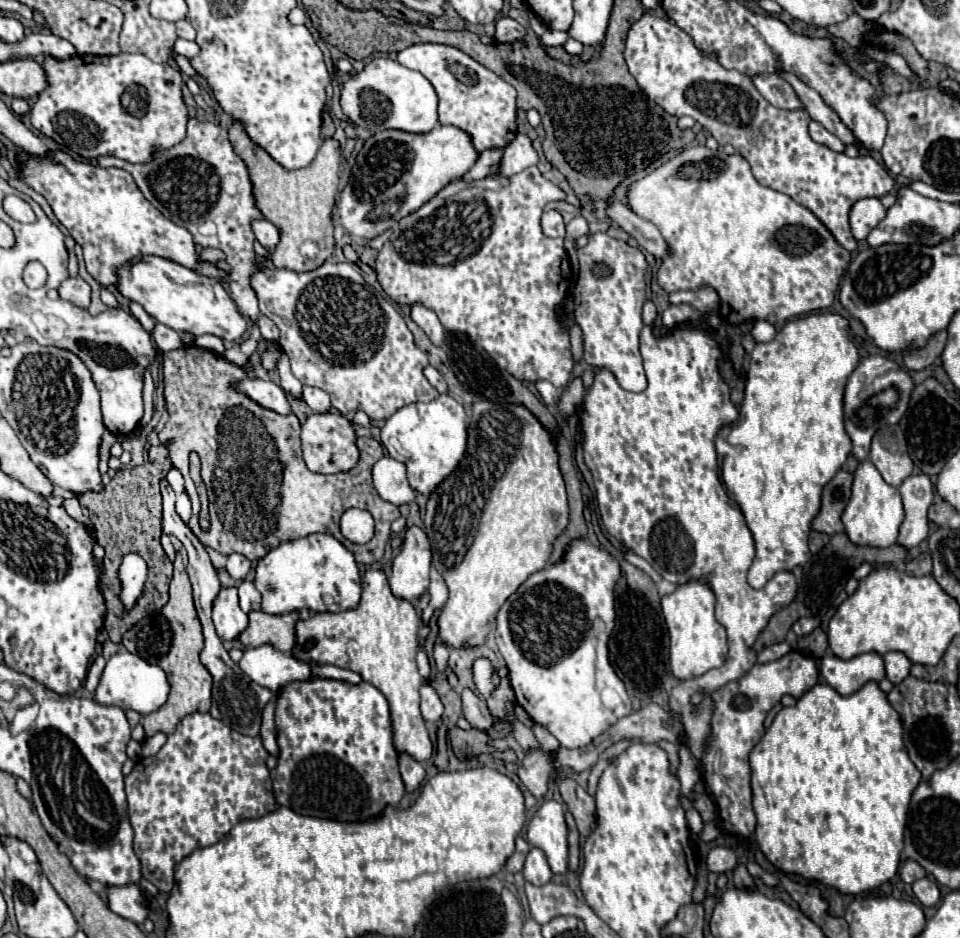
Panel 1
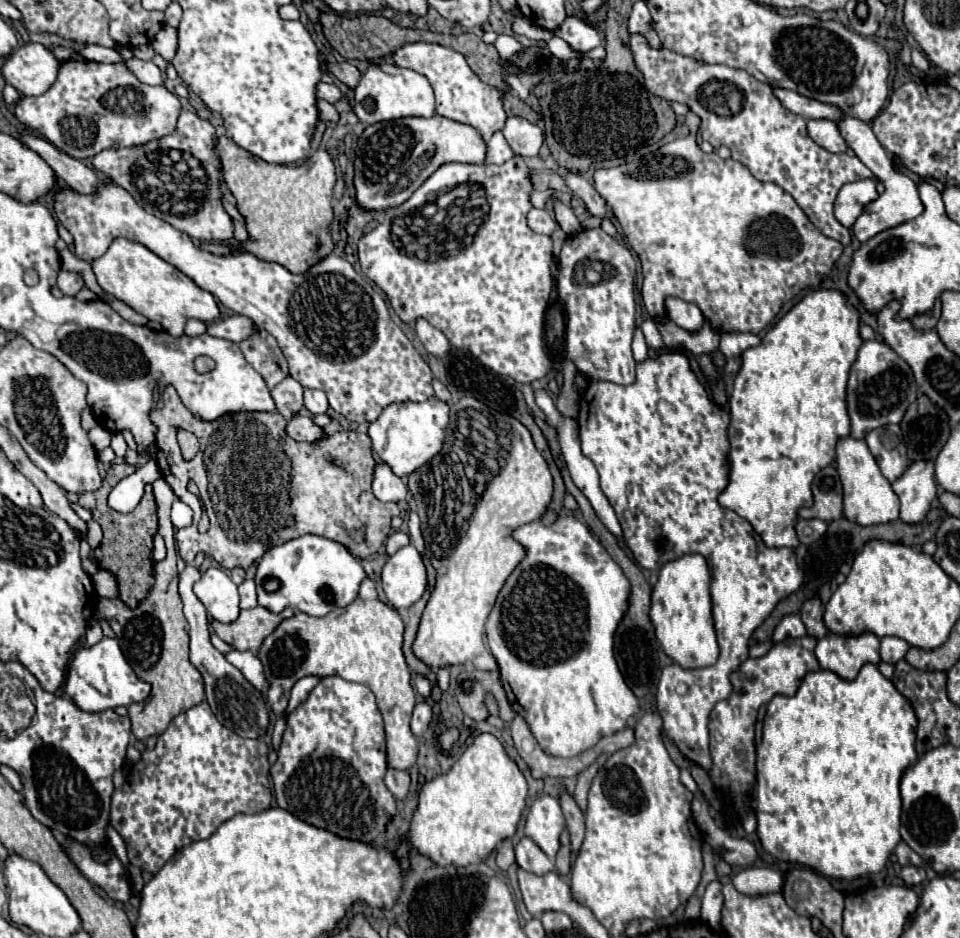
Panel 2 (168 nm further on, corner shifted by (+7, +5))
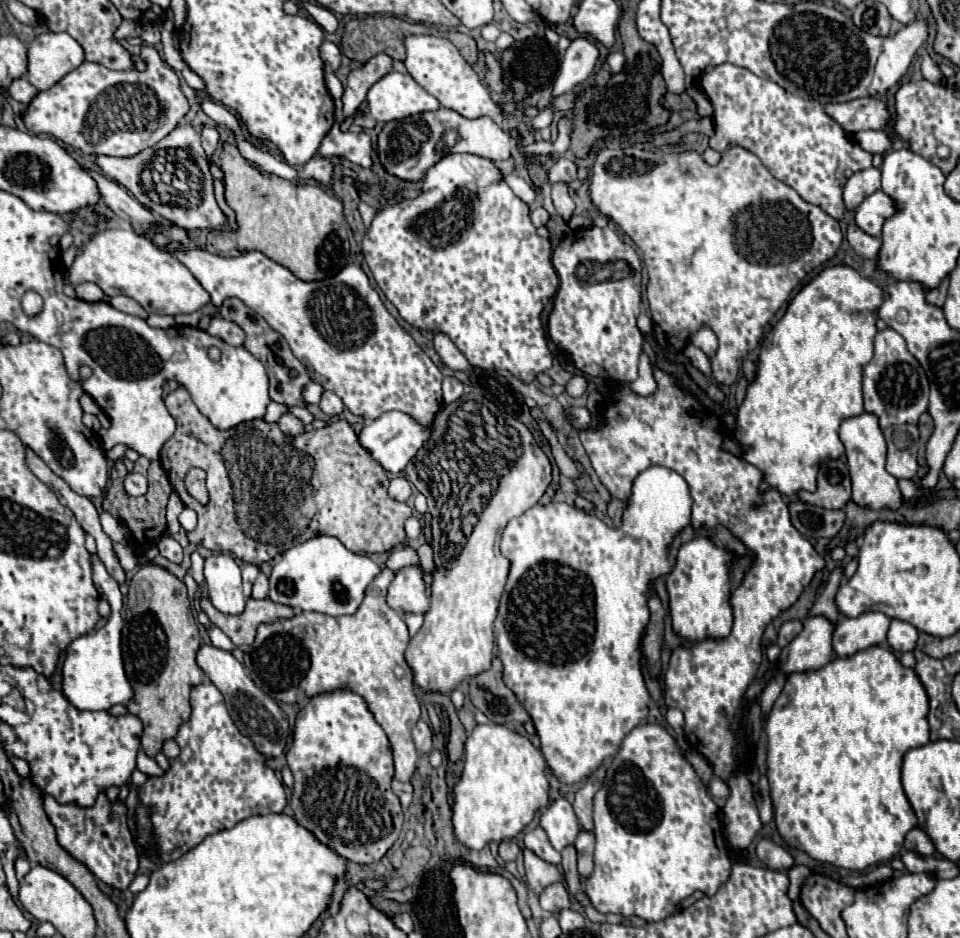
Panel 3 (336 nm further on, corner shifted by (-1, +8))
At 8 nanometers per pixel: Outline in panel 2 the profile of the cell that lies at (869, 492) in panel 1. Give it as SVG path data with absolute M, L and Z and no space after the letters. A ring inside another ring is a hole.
M851 436L839 438L839 442L837 442L837 472L839 472L841 484L843 484L843 498L845 498L843 500L843 514L845 514L847 520L859 522L861 526L871 526L871 524L885 524L885 522L891 522L891 520L899 518L899 498L891 490L889 480L881 474L881 470L875 462L873 454L869 452L865 440L855 440Z

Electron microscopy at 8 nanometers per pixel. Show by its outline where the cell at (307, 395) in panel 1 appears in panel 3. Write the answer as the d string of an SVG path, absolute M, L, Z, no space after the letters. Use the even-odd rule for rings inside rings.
M325 391L325 393L321 395L319 407L321 407L321 411L327 413L327 415L339 415L339 413L345 409L343 401L341 401L333 391Z

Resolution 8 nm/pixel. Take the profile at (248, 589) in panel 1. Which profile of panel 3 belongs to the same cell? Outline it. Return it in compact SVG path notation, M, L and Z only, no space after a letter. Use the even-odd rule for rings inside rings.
M259 573L259 577L253 583L253 599L265 599L267 597L267 577L263 573Z

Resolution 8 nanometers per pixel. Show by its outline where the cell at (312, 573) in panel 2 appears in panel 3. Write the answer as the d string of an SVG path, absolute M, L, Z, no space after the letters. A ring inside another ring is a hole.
M317 535L281 553L269 577L269 599L301 611L317 611L331 617L355 613L363 601L365 587L381 573L367 555L349 551L331 535Z

